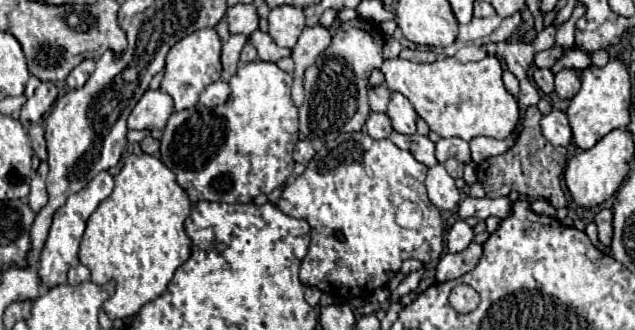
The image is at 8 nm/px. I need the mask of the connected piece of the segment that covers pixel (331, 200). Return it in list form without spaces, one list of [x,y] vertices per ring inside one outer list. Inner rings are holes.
[[[351,132],[351,134],[341,134],[337,136],[335,142],[331,142],[331,146],[325,146],[323,150],[319,150],[315,154],[315,158],[311,160],[311,164],[307,164],[307,170],[293,182],[293,184],[287,184],[283,194],[281,194],[281,200],[277,202],[277,208],[287,214],[287,216],[293,216],[293,218],[303,218],[309,222],[311,226],[311,248],[307,252],[307,256],[303,258],[301,262],[301,270],[299,270],[299,278],[305,286],[313,286],[313,288],[319,288],[321,292],[325,294],[331,294],[331,296],[341,296],[341,298],[367,298],[373,294],[373,290],[377,288],[385,288],[389,284],[389,280],[401,270],[401,264],[403,260],[407,258],[415,258],[415,260],[421,260],[423,264],[431,262],[433,258],[439,258],[441,252],[443,252],[443,220],[441,220],[441,214],[439,210],[427,200],[427,192],[425,192],[425,176],[427,176],[427,166],[419,164],[407,150],[401,150],[397,148],[391,140],[371,140],[371,136],[367,136],[367,132]],[[405,200],[411,200],[411,202],[417,202],[421,212],[423,212],[423,222],[419,228],[415,230],[407,230],[407,228],[401,228],[395,220],[395,212],[397,212],[397,206]]]

